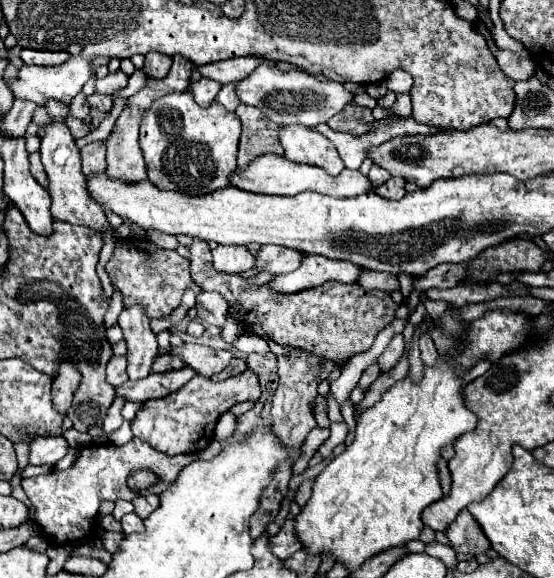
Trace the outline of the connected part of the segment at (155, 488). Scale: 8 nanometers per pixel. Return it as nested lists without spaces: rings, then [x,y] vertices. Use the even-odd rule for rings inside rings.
[[[133,438],[125,446],[115,446],[109,442],[91,444],[79,452],[79,458],[69,470],[51,472],[47,476],[25,478],[21,486],[37,510],[37,526],[43,530],[43,534],[55,542],[67,542],[67,540],[75,542],[75,540],[83,540],[83,536],[91,536],[93,520],[103,500],[133,500],[133,496],[137,496],[127,486],[127,476],[133,474],[133,470],[149,468],[157,476],[157,482],[139,494],[145,492],[161,494],[177,478],[181,468],[185,468],[195,458],[197,454],[179,454],[179,456],[161,454],[153,450],[149,444],[141,442],[139,438]]]

